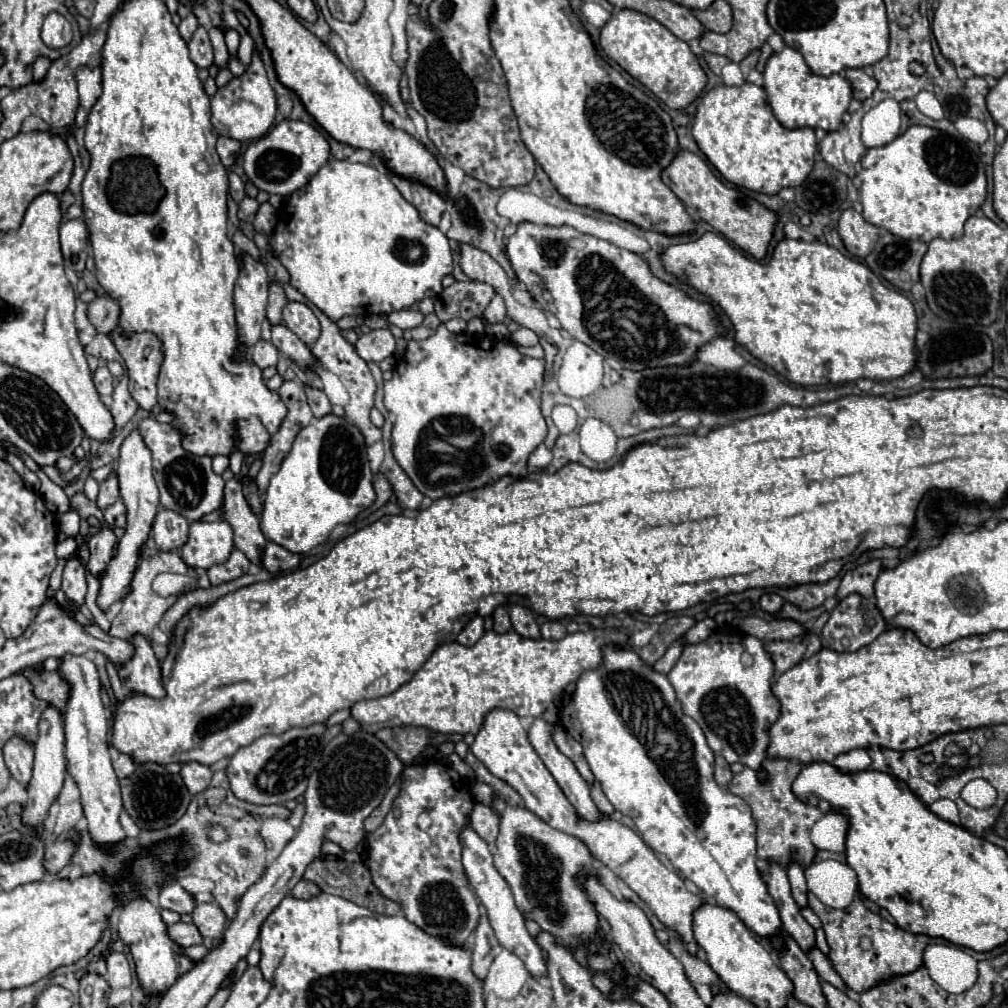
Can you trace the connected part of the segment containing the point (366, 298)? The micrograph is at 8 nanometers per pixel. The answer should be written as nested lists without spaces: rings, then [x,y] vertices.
[[[347,159],[327,161],[305,187],[287,199],[269,245],[289,271],[291,285],[331,321],[339,321],[345,315],[389,315],[425,297],[437,297],[443,289],[443,277],[453,271],[449,239],[419,217],[417,209],[397,191],[391,177],[367,163]]]

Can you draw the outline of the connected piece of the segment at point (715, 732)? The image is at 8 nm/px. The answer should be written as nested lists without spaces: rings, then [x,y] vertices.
[[[717,631],[707,641],[701,641],[697,645],[687,645],[683,649],[683,655],[675,663],[675,667],[669,671],[669,681],[675,687],[677,699],[683,703],[683,711],[693,717],[699,727],[703,729],[709,747],[715,755],[723,755],[729,763],[743,763],[759,773],[761,779],[765,779],[765,773],[761,769],[761,761],[767,757],[767,745],[769,745],[769,727],[779,717],[779,701],[771,693],[771,677],[773,677],[773,661],[765,653],[763,643],[755,637],[745,637],[729,631]]]

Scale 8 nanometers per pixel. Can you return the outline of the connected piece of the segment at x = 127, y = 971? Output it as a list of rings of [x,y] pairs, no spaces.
[[[111,953],[107,957],[107,983],[111,989],[123,989],[131,985],[131,967],[125,953]]]

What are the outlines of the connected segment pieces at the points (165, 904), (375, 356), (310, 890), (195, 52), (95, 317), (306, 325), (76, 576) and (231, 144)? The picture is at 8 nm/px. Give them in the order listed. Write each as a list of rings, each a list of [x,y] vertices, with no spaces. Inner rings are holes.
[[[169,881],[169,883],[161,885],[159,905],[163,909],[171,909],[177,913],[191,913],[195,907],[195,901],[177,881]]]
[[[375,329],[367,335],[361,335],[355,343],[357,355],[365,359],[367,363],[381,363],[383,359],[391,357],[395,351],[395,337],[391,335],[389,329]]]
[[[299,881],[293,889],[293,895],[299,897],[299,899],[307,899],[307,897],[313,897],[313,895],[319,895],[319,887],[309,883],[309,881]]]
[[[199,27],[193,33],[193,39],[189,41],[189,53],[191,53],[191,61],[197,65],[197,69],[209,69],[213,65],[213,47],[211,47],[209,35],[203,27]]]
[[[97,297],[89,303],[87,317],[97,333],[111,333],[119,323],[119,305],[111,297]]]
[[[287,303],[287,307],[283,309],[283,323],[305,345],[313,345],[319,337],[319,321],[313,311],[303,303]]]
[[[71,559],[65,565],[63,571],[63,583],[61,583],[61,591],[65,593],[65,597],[69,601],[73,601],[77,607],[81,607],[85,603],[85,595],[87,595],[87,579],[85,579],[85,567],[79,559]]]
[[[219,137],[219,141],[217,141],[217,153],[219,153],[221,163],[225,167],[233,165],[239,149],[241,149],[241,143],[235,141],[235,139],[231,139],[231,137]]]

